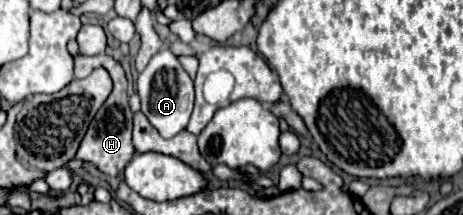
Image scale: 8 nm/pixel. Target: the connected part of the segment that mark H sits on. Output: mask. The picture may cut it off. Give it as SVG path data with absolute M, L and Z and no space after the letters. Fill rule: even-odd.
M108 54L74 58L74 74L76 74L76 78L86 78L94 68L108 70L108 74L112 78L112 94L106 98L106 102L100 106L100 110L94 116L94 120L90 122L90 128L88 128L80 148L78 148L76 158L96 164L108 176L116 176L116 174L120 174L126 168L126 164L134 156L134 146L132 146L132 110L130 110L128 92L126 92L128 80L124 76L124 68L120 66L120 62L116 58L112 58L112 56L108 56Z

